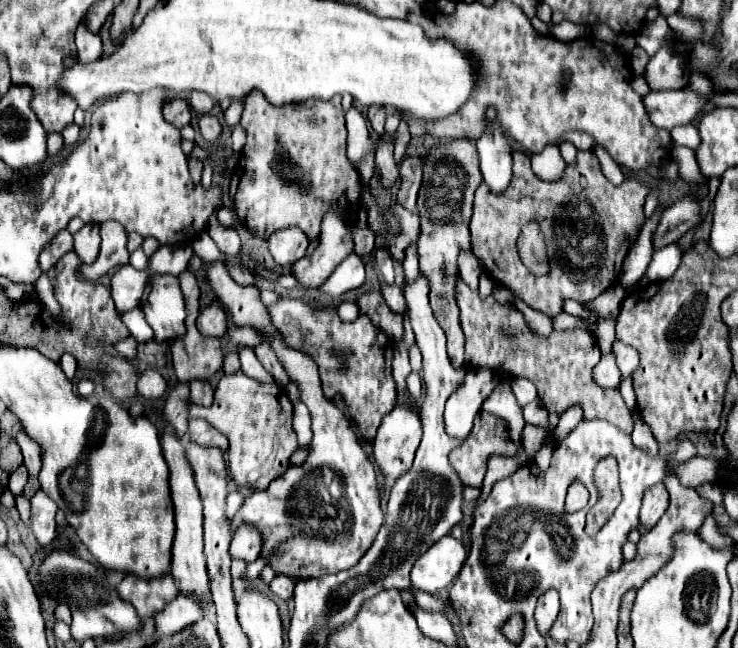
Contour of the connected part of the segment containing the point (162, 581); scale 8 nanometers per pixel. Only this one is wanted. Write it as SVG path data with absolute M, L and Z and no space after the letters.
M170 573L156 579L140 579L136 575L126 575L124 581L118 585L118 595L130 601L142 619L148 619L154 613L162 611L164 605L178 597L178 593L180 591Z

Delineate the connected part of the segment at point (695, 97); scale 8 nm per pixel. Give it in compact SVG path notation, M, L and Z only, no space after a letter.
M692 75L690 89L676 91L650 91L642 101L650 121L659 129L671 130L678 125L692 123L698 111L706 105L706 97L716 91L704 75Z

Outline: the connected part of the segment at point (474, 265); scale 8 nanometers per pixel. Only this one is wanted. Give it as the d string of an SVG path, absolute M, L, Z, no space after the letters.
M464 251L458 255L458 269L460 269L460 277L472 289L478 289L479 277L483 272L478 258L470 251Z

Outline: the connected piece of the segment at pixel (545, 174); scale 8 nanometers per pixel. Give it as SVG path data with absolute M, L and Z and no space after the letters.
M548 145L548 147L544 147L542 153L536 153L532 157L532 171L542 181L560 179L560 175L564 175L564 167L566 167L566 163L556 145Z

